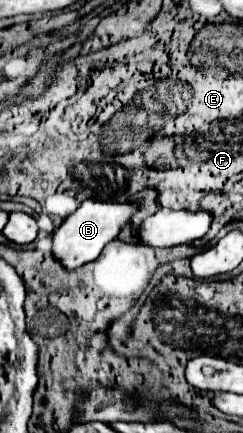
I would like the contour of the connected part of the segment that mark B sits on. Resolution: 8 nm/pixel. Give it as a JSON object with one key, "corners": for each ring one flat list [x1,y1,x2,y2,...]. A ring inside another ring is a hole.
{"corners":[[85,200,71,216,63,220,59,228,53,232,53,246,51,254,53,260,59,262,65,270,75,270,83,266,85,262,95,260,105,244,109,244,113,238,117,238,121,224,129,220,129,216,137,210,135,204,115,204,115,202,97,202,97,200]]}

